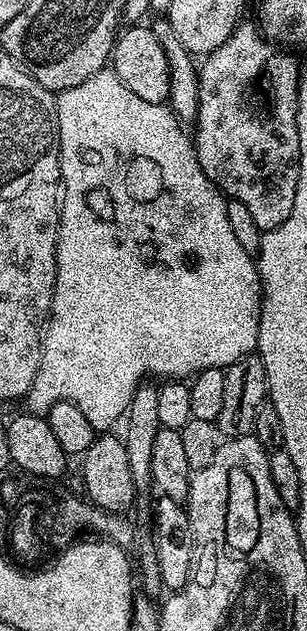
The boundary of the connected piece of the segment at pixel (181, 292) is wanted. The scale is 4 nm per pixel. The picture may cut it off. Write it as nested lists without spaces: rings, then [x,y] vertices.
[[[111,68],[100,70],[95,76],[83,80],[83,84],[75,84],[75,88],[60,91],[56,99],[63,187],[61,223],[57,229],[57,279],[43,331],[41,363],[29,389],[27,403],[32,413],[45,416],[55,404],[70,402],[87,416],[95,432],[105,432],[124,419],[137,387],[146,376],[153,376],[149,374],[158,374],[161,380],[185,380],[200,370],[230,366],[235,360],[256,351],[261,319],[261,273],[257,271],[254,255],[239,245],[231,220],[227,220],[227,199],[203,172],[190,131],[168,105],[151,104],[135,96],[135,92],[124,86]]]

